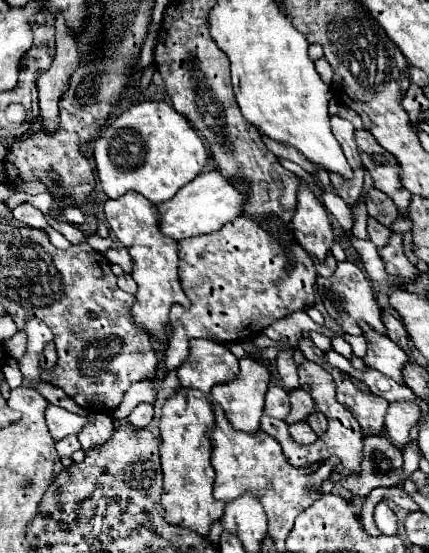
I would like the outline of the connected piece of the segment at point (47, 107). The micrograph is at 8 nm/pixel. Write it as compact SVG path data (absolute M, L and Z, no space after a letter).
M57 16L55 20L57 28L57 54L53 58L53 66L45 72L41 72L37 80L39 88L39 118L43 122L45 132L55 132L59 124L59 100L67 92L69 78L79 66L79 54L77 54L77 40L69 34L67 24L63 16Z

